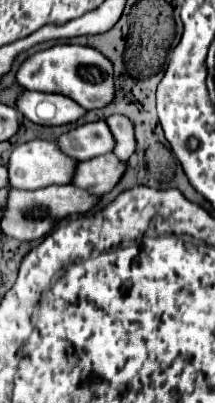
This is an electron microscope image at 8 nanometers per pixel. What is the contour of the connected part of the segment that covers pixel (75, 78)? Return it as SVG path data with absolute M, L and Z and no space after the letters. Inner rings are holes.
M54 45L28 57L16 75L18 83L30 91L62 93L82 105L86 111L102 109L114 101L114 67L96 49L82 45Z

